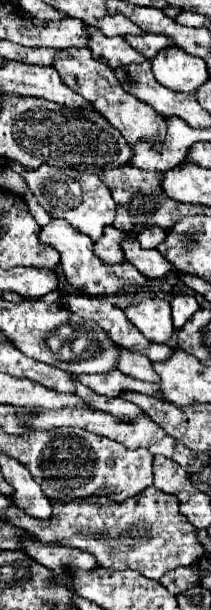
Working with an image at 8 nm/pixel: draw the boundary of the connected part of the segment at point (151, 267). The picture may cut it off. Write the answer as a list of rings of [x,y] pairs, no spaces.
[[[135,237],[125,239],[121,245],[123,245],[125,259],[131,265],[135,265],[145,277],[161,279],[165,273],[171,271],[171,265],[165,261],[163,255],[157,253],[157,249],[143,249]]]

